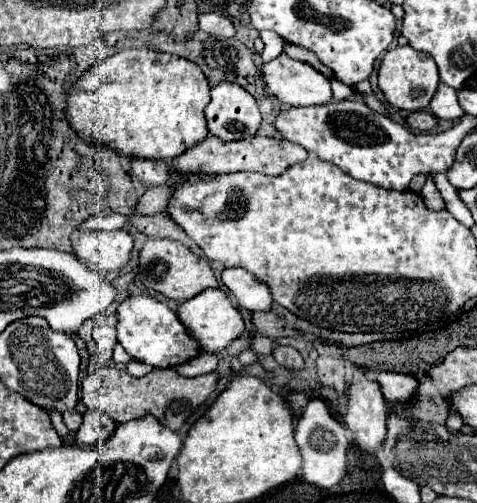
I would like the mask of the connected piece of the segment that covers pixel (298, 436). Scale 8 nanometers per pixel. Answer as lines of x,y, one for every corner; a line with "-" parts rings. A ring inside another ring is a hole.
312,397
308,407
298,419
294,439
302,451
304,463
302,463
302,477
318,487
334,487
344,475
346,475
346,451
348,451
348,435
346,429
336,421
336,417
330,413
328,405

